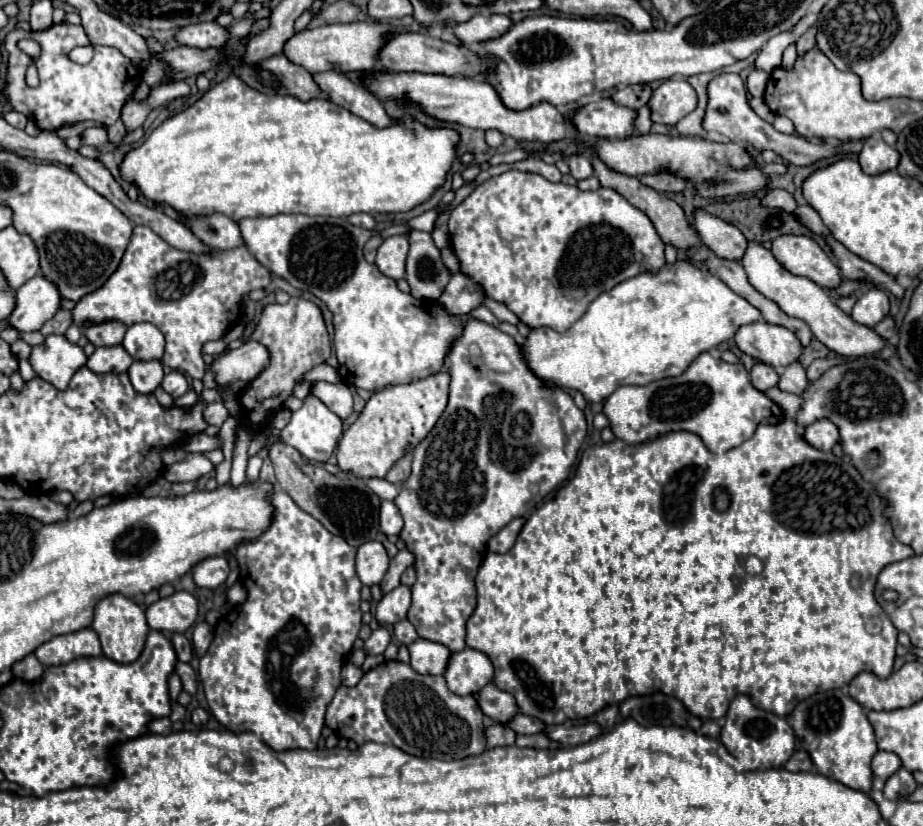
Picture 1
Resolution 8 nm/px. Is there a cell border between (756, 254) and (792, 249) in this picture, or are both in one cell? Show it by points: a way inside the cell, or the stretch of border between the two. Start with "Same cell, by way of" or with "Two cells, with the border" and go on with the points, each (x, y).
Two cells, with the border (771, 250), (774, 258), (788, 272), (796, 276), (809, 278), (812, 282), (816, 282), (816, 284), (819, 284), (828, 291)

